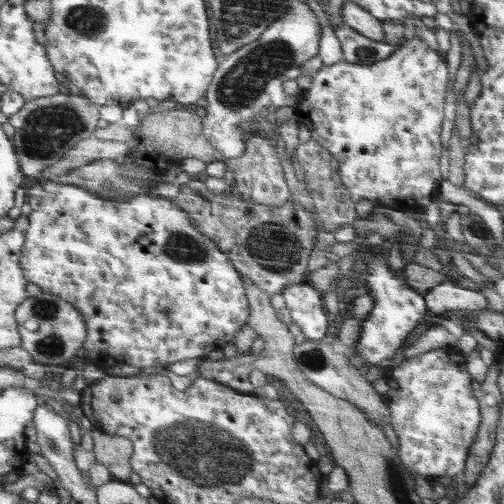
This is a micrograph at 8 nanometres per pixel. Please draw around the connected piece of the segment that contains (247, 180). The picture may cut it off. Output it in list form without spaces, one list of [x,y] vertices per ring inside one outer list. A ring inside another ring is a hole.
[[[260,135],[247,136],[245,140],[245,151],[238,158],[225,161],[227,168],[234,173],[236,185],[234,190],[242,195],[244,200],[251,200],[256,204],[268,204],[269,206],[282,206],[290,200],[290,190],[284,180],[280,158],[274,150],[274,146],[268,139],[260,138]]]

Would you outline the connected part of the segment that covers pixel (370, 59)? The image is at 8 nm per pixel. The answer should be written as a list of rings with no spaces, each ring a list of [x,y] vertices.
[[[346,24],[337,26],[334,32],[341,45],[343,60],[354,64],[378,63],[394,54],[404,44],[403,42],[400,45],[390,45],[372,40]]]

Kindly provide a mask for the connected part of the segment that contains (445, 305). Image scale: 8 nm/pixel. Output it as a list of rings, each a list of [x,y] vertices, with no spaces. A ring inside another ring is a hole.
[[[452,280],[445,281],[431,288],[426,297],[430,312],[440,318],[452,309],[480,310],[488,307],[486,296],[477,291],[463,288]]]

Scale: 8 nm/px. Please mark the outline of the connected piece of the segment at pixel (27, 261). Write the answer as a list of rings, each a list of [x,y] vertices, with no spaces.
[[[54,180],[43,181],[26,190],[26,201],[32,211],[29,214],[29,227],[25,232],[25,244],[21,250],[21,269],[25,277],[37,284],[41,290],[53,294],[62,300],[68,300],[85,317],[88,336],[85,338],[83,350],[86,351],[85,362],[98,368],[107,369],[116,364],[129,364],[138,368],[150,366],[167,367],[188,360],[188,358],[206,359],[212,350],[223,349],[228,342],[233,342],[234,335],[249,318],[249,299],[245,291],[241,273],[230,264],[229,256],[217,247],[217,244],[202,231],[199,231],[190,220],[185,219],[186,211],[178,205],[172,204],[168,199],[160,198],[154,192],[126,197],[119,203],[100,198],[84,188],[72,184],[60,184]]]

